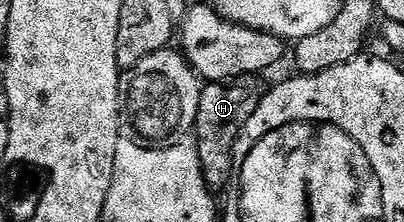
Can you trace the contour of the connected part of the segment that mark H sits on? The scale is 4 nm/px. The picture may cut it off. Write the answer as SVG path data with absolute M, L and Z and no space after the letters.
M257 75L241 76L229 82L210 82L203 87L198 107L196 147L202 158L202 173L211 190L225 189L231 183L230 175L236 172L234 143L240 140L246 124L256 114L264 95L264 87Z

